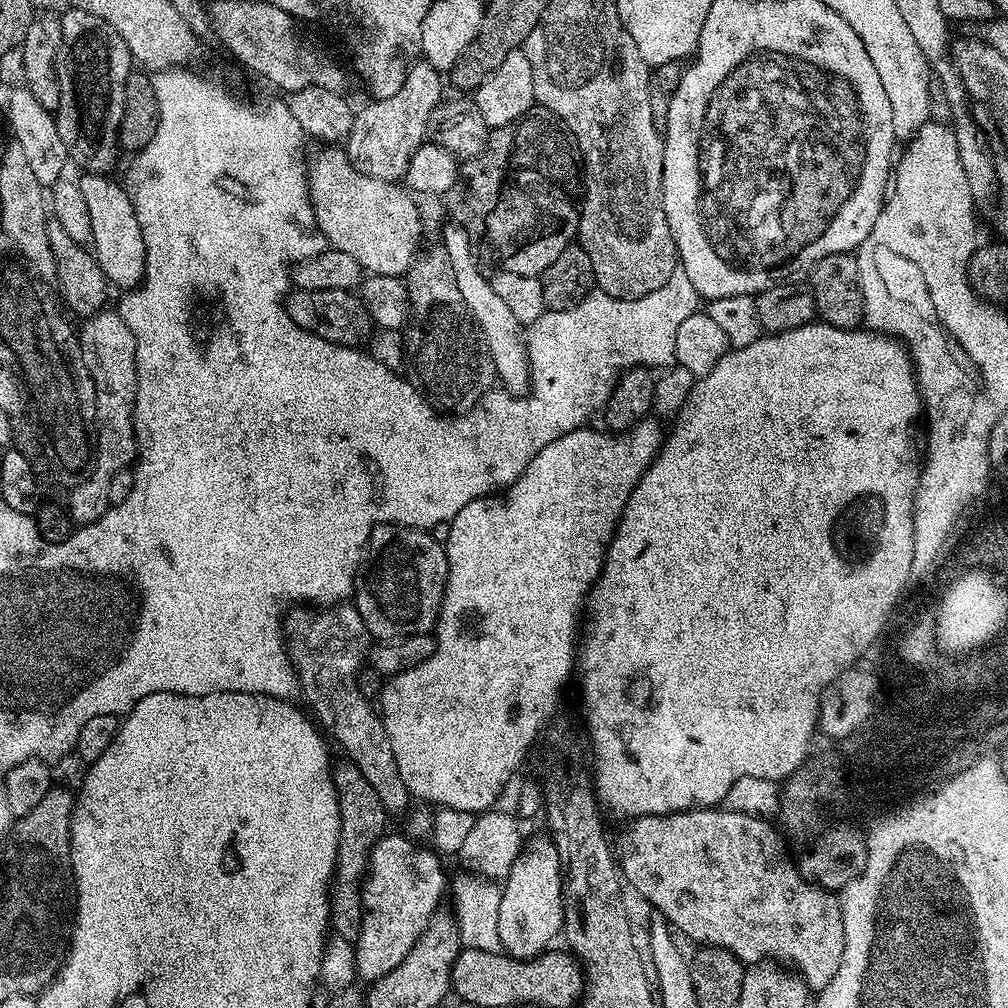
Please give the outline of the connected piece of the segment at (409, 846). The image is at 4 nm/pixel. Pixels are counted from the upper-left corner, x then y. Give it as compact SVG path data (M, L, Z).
M385 834L372 848L368 855L368 870L364 877L364 913L362 914L362 930L354 941L356 976L365 982L371 982L390 974L410 950L414 950L414 942L426 930L430 918L441 907L440 899L446 896L446 876L440 865L441 857L431 847L421 846L415 839L407 835L391 836Z

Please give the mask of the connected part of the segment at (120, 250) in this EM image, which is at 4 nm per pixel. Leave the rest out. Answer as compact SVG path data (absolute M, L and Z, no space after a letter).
M90 172L79 177L82 199L90 210L91 247L102 274L113 289L131 290L144 279L146 270L146 246L142 242L142 226L138 214L119 179L99 172Z

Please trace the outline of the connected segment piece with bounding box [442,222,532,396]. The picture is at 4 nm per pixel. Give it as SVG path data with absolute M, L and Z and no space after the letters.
M451 222L445 224L444 236L448 241L443 241L442 247L450 256L450 268L454 270L454 278L458 278L458 290L462 293L462 302L466 302L474 322L480 327L480 333L487 348L490 350L497 381L502 385L503 391L510 392L513 396L523 396L529 391L532 382L525 329L511 313L511 309L502 302L501 298L498 298L497 294L494 294L494 286L487 275L480 274L477 280L471 280L468 277L467 270L460 265L459 256L468 258L473 255L470 238L466 234L466 230L462 230L458 225Z

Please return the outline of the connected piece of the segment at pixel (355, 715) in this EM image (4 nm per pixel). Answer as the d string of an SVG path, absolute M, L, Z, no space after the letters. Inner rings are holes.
M352 602L333 604L316 617L307 610L304 606L293 607L282 620L288 659L296 667L303 699L308 699L307 707L316 711L315 719L322 725L323 731L329 737L332 735L348 751L347 759L358 766L366 782L378 790L384 811L389 814L400 812L410 803L408 787L398 774L384 721L359 689L357 680L370 647L366 622L362 622L362 614L358 614Z

